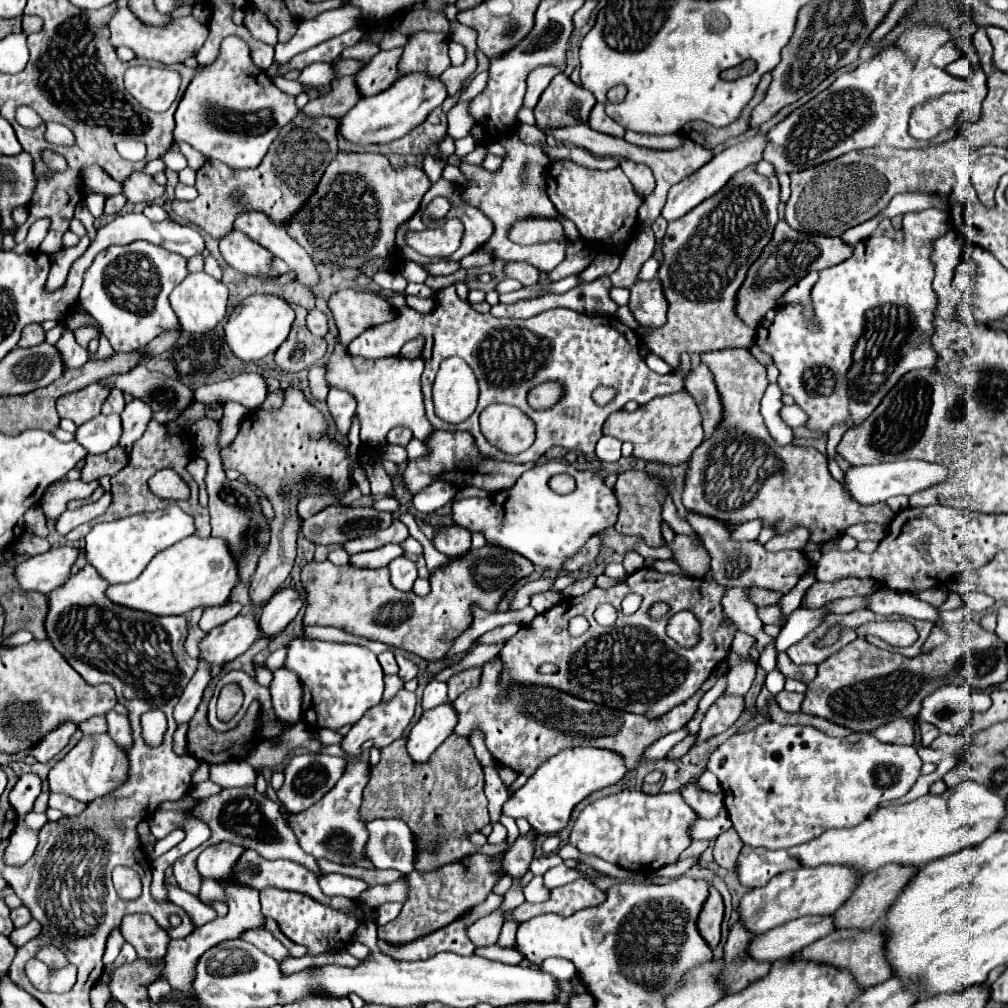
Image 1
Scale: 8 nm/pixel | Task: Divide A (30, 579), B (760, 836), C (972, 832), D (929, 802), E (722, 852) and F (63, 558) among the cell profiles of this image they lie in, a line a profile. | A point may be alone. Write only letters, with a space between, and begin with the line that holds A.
A F
B
C D
E

